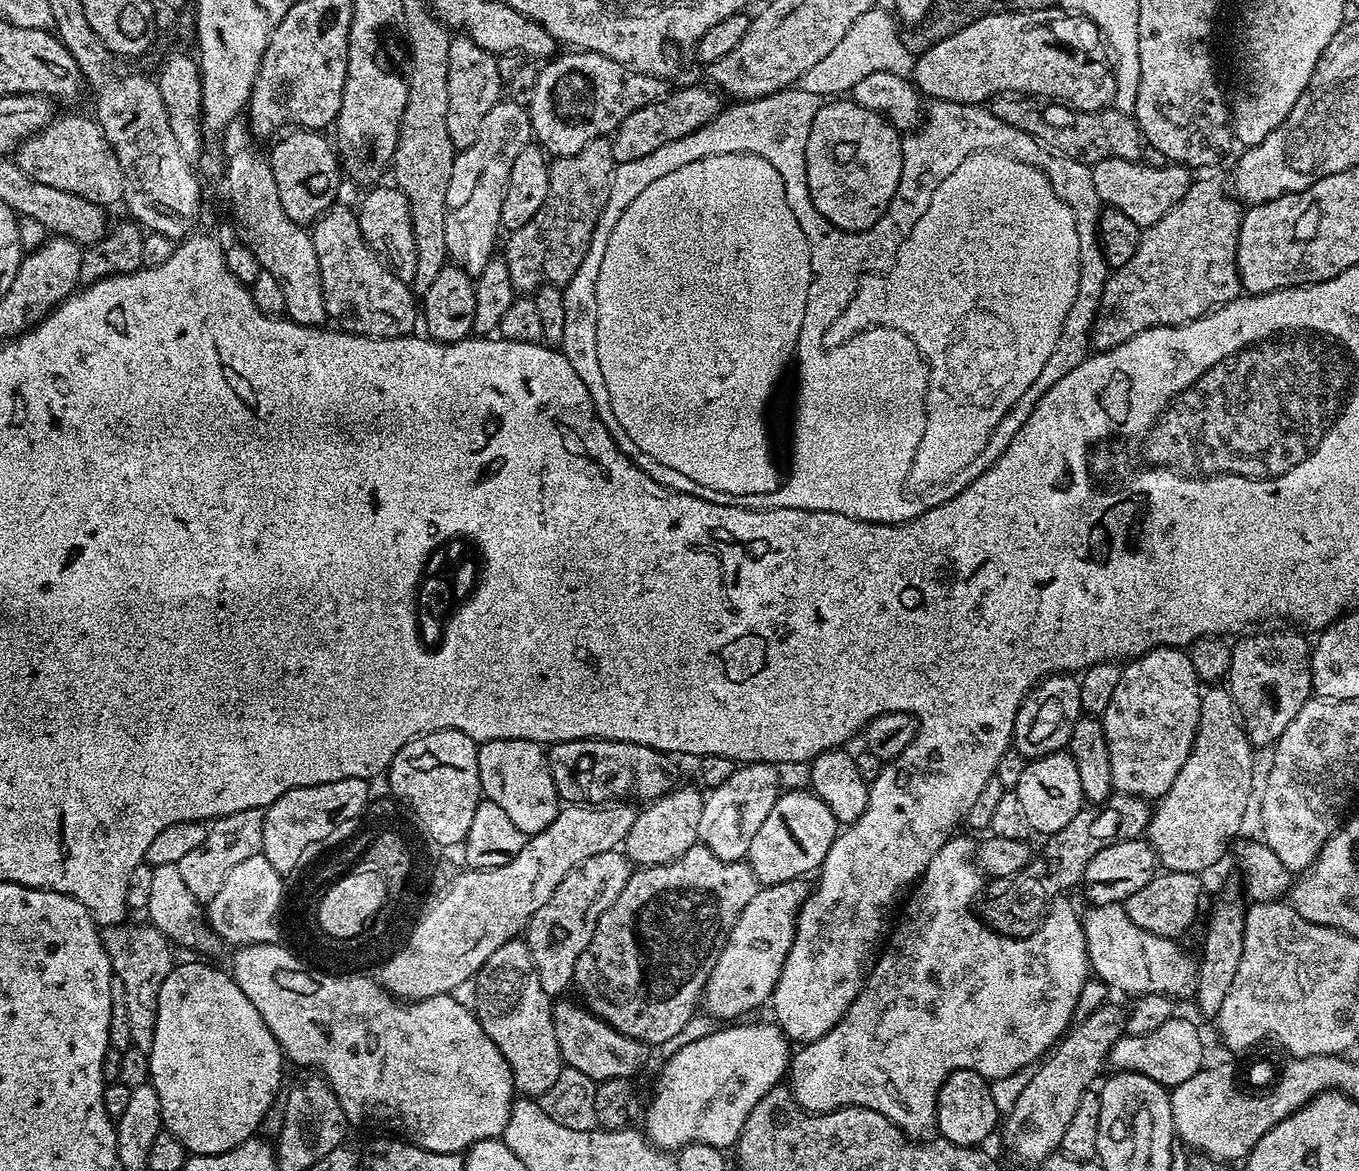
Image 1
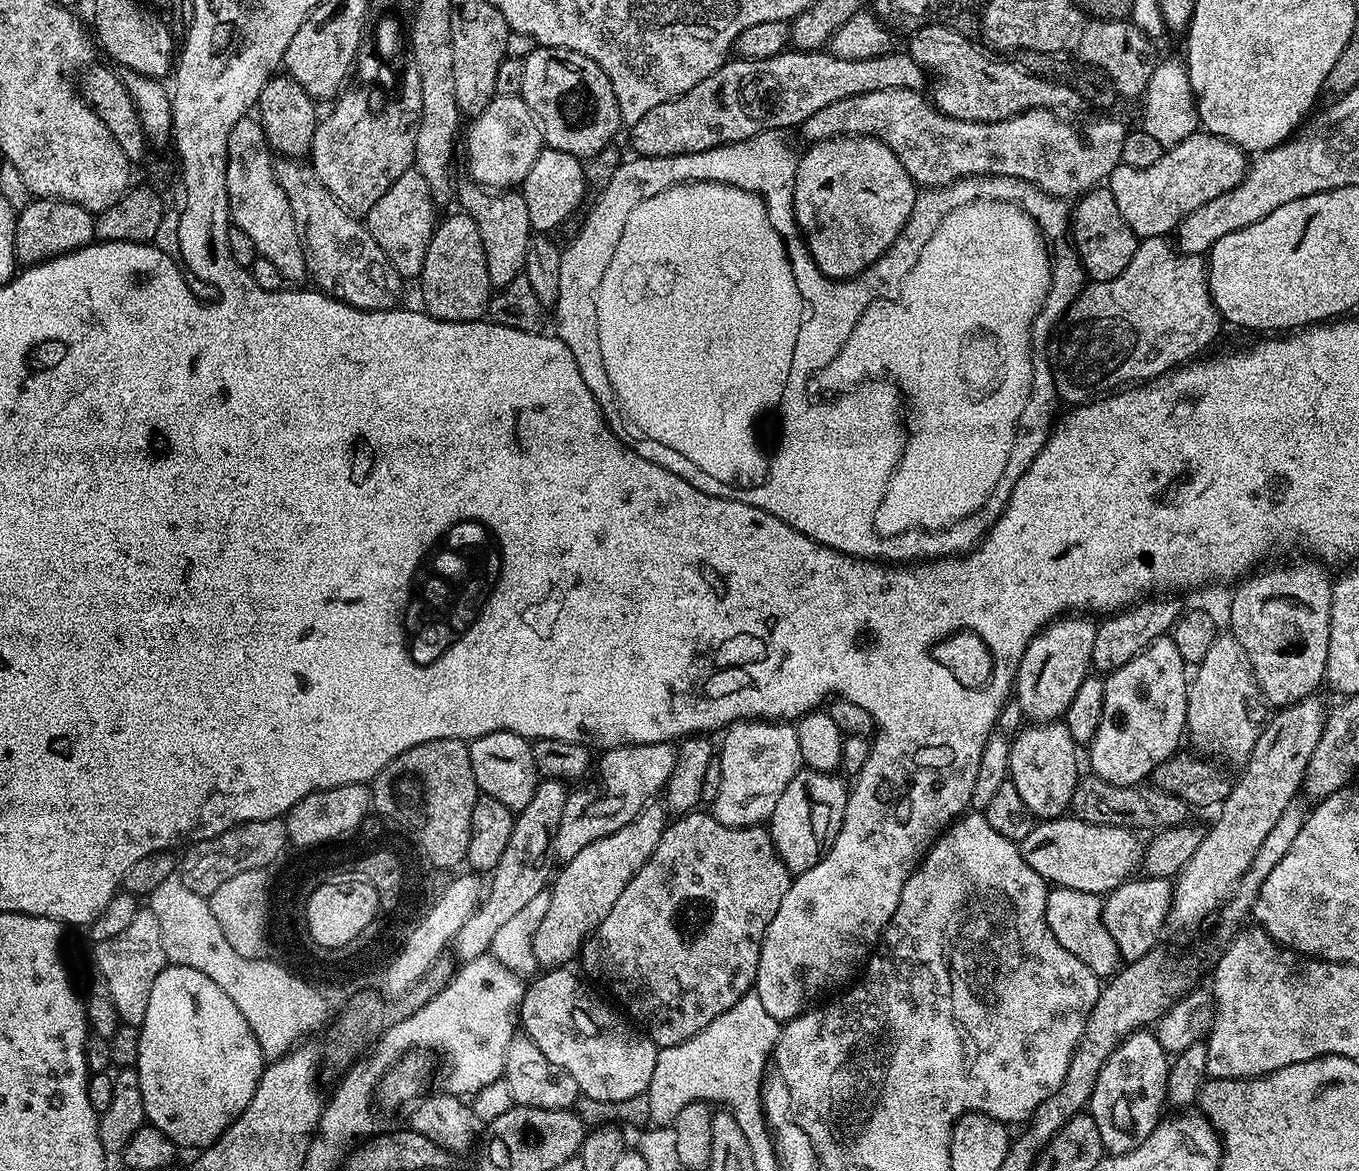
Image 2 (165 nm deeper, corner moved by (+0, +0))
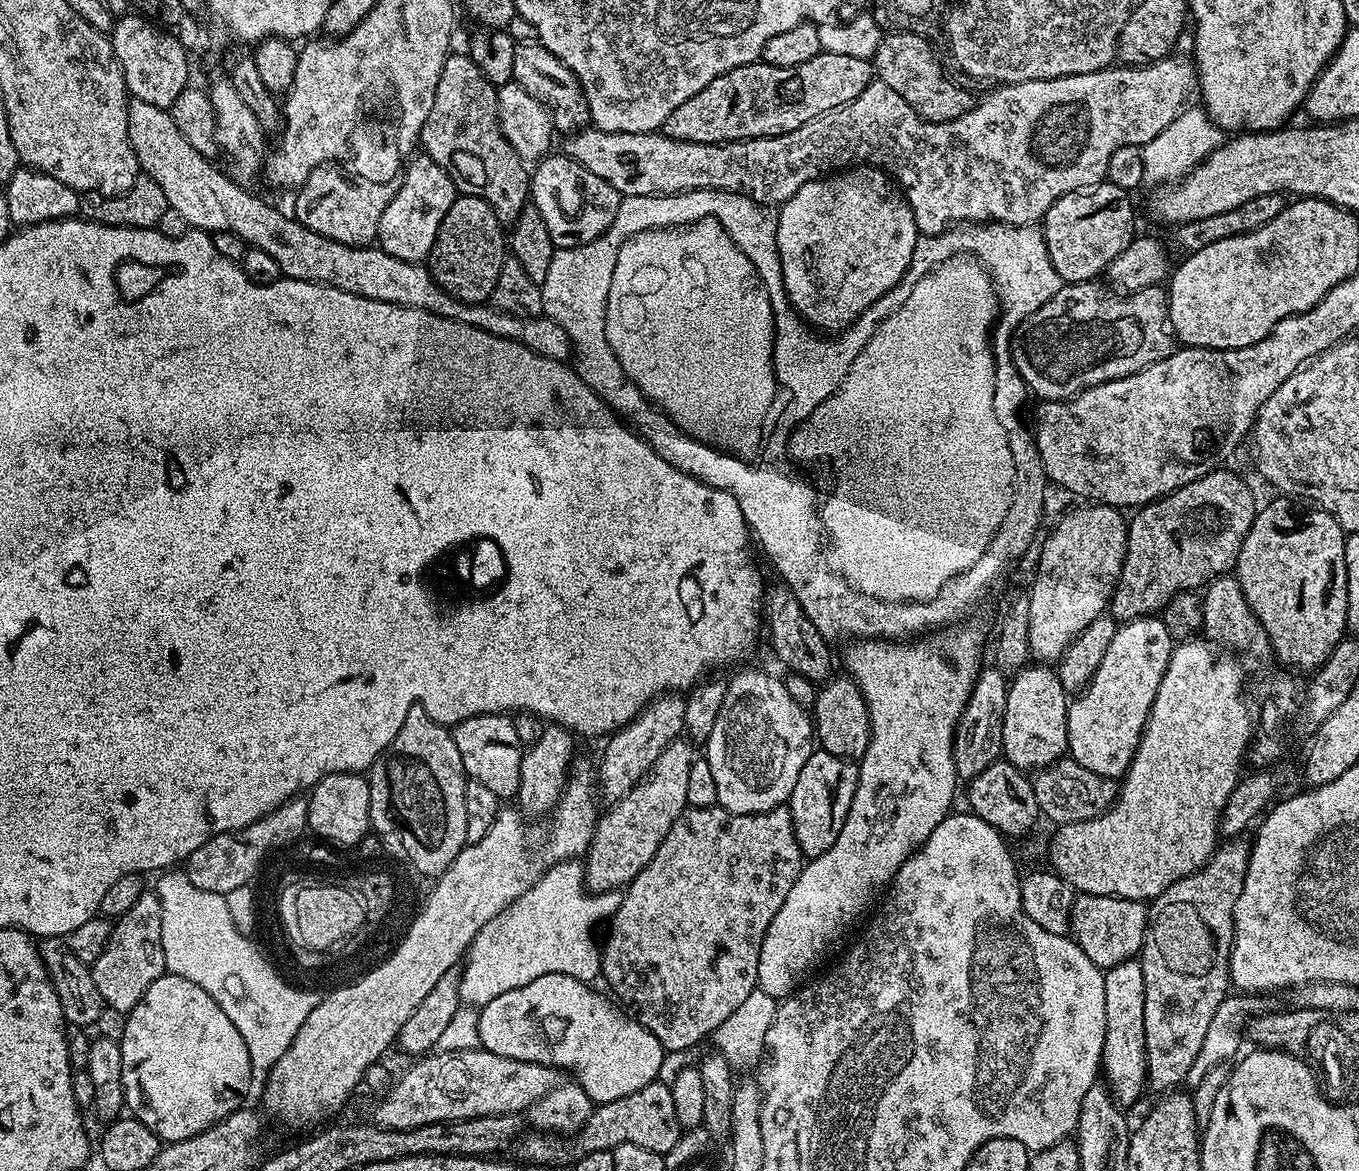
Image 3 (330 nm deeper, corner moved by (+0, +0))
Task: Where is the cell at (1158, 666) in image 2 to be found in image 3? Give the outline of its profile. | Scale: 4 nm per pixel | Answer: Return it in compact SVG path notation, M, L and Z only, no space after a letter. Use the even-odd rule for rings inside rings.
M1159 615L1138 616L1117 627L1114 642L1110 642L1106 655L1098 665L1098 674L1094 674L1088 687L1068 705L1068 752L1071 759L1078 762L1078 766L1086 766L1086 770L1094 770L1094 774L1113 778L1123 777L1128 771L1140 745L1150 710L1154 706L1158 686L1162 686L1162 674L1166 674L1173 647L1170 630L1166 630Z

